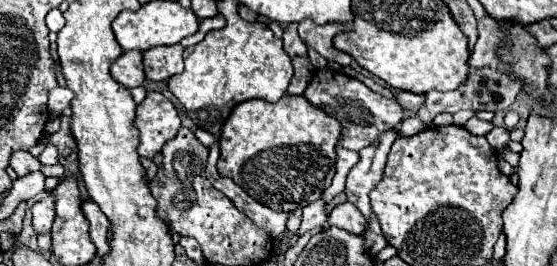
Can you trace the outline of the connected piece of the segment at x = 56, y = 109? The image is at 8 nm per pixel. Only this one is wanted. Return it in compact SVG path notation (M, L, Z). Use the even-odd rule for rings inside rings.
M64 86L52 88L52 92L48 92L48 94L50 94L50 114L52 116L60 116L60 112L64 108L68 108L70 100L74 98L74 92L68 90L68 88L64 88Z

